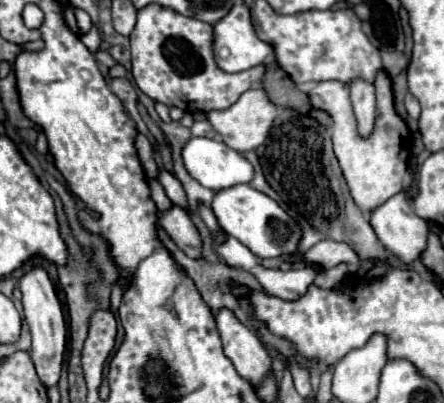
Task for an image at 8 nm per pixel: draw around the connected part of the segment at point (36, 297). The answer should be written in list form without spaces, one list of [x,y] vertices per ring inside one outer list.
[[[33,267],[27,275],[21,277],[19,289],[23,293],[23,309],[25,309],[25,321],[31,329],[33,347],[31,347],[31,359],[35,363],[37,375],[45,387],[53,387],[59,383],[61,367],[63,367],[63,355],[65,355],[65,343],[67,343],[67,327],[63,319],[63,309],[57,299],[55,287],[43,267]]]

